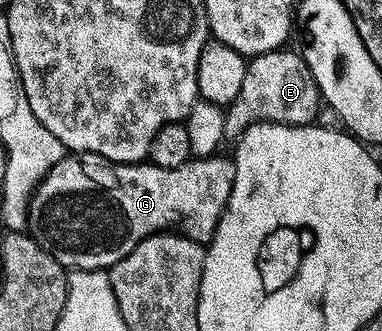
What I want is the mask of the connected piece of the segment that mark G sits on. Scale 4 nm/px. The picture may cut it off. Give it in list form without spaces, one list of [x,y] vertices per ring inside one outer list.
[[[86,152],[66,155],[65,159],[59,162],[59,166],[55,166],[48,172],[45,179],[38,184],[36,192],[33,193],[33,198],[29,201],[28,231],[36,244],[51,254],[51,258],[55,258],[66,270],[74,272],[111,270],[119,262],[123,262],[123,258],[130,256],[147,238],[172,232],[187,236],[196,244],[208,246],[212,244],[215,234],[219,230],[219,222],[231,202],[231,190],[235,190],[237,165],[232,159],[224,160],[223,157],[224,155],[218,154],[212,158],[194,158],[188,164],[179,166],[179,170],[163,170],[159,166],[148,162],[143,164],[116,164],[107,158],[99,158],[95,154],[87,154]]]

